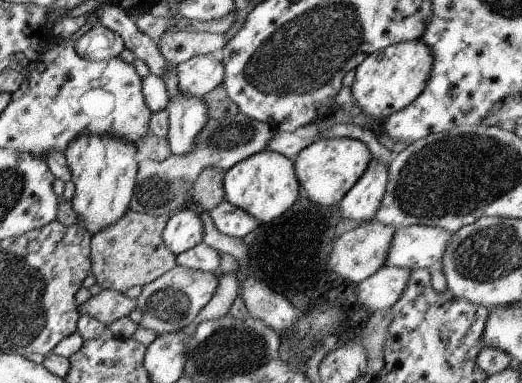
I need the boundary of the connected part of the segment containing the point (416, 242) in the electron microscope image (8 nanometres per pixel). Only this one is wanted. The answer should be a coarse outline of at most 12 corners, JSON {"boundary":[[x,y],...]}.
{"boundary":[[425,224],[396,228],[384,265],[427,270],[451,234]]}

